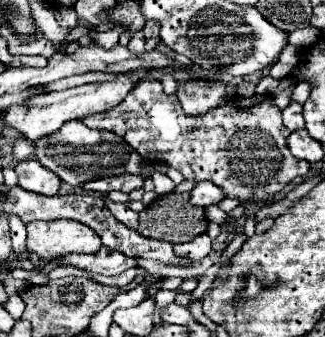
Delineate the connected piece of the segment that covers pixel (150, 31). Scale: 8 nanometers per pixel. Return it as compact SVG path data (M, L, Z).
M151 20L151 22L145 24L143 34L145 34L146 51L150 52L157 44L159 44L159 40L161 40L161 38L159 38L159 28L161 28L161 26L159 26L157 20Z

